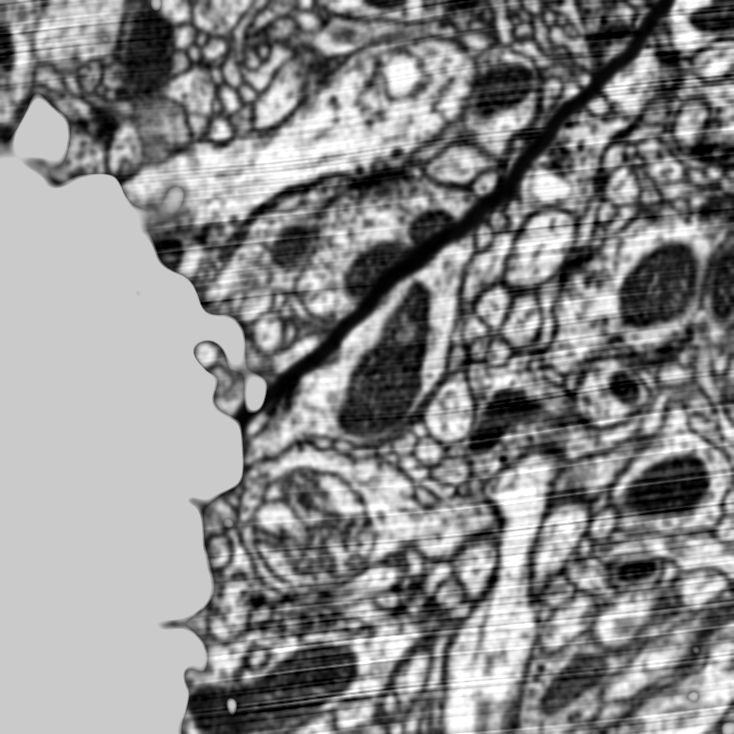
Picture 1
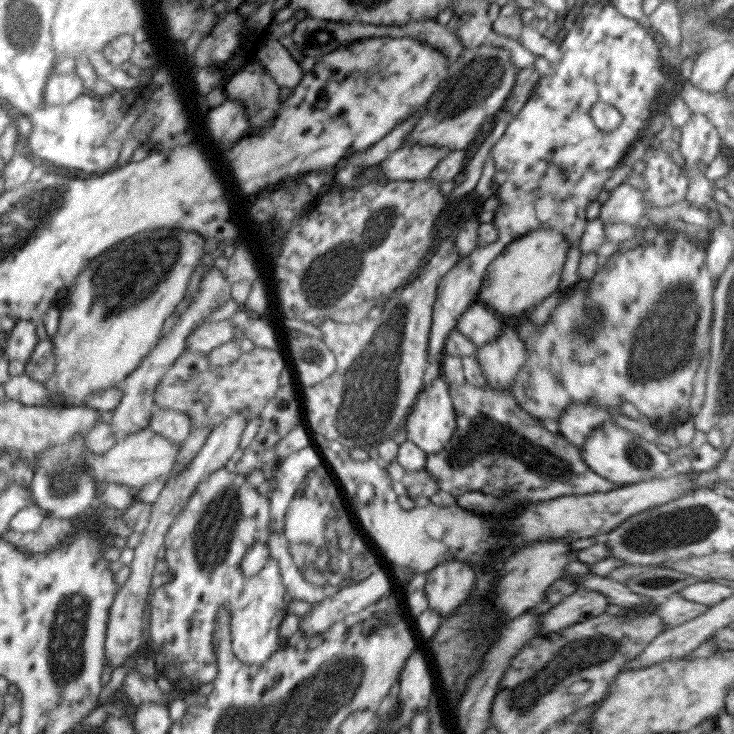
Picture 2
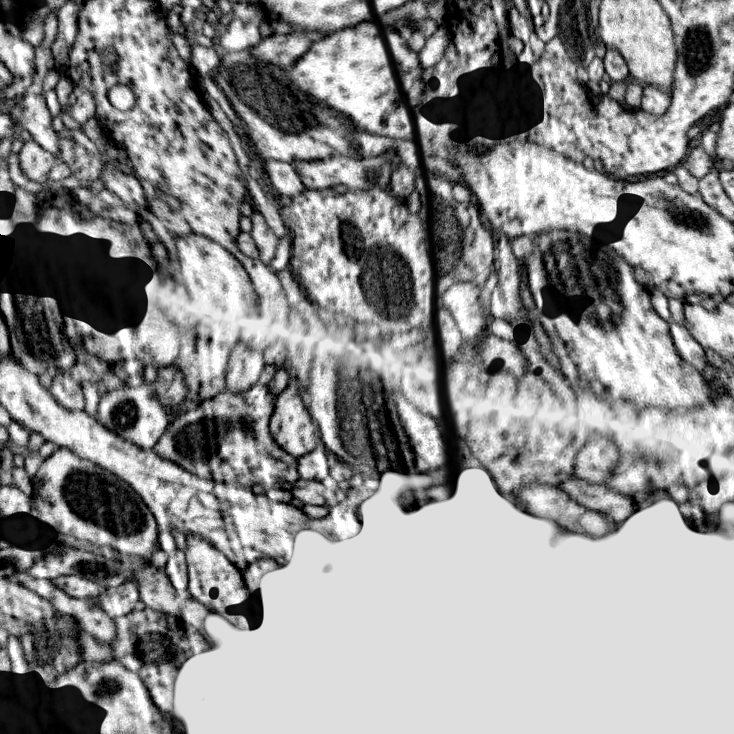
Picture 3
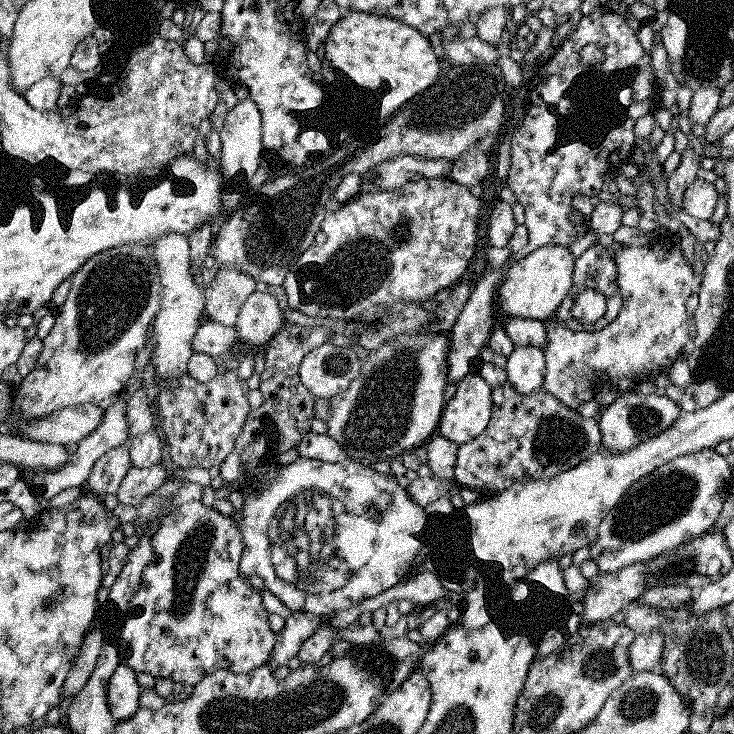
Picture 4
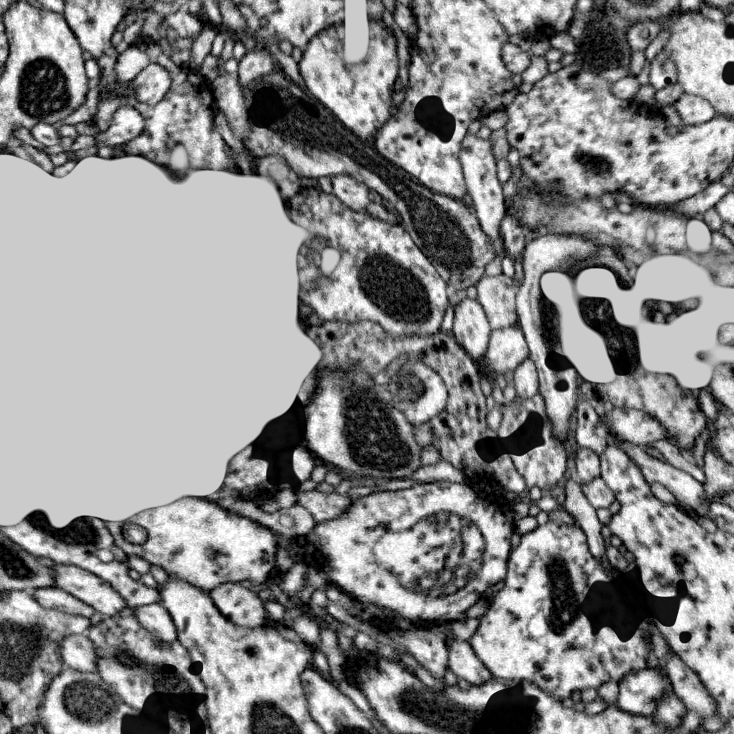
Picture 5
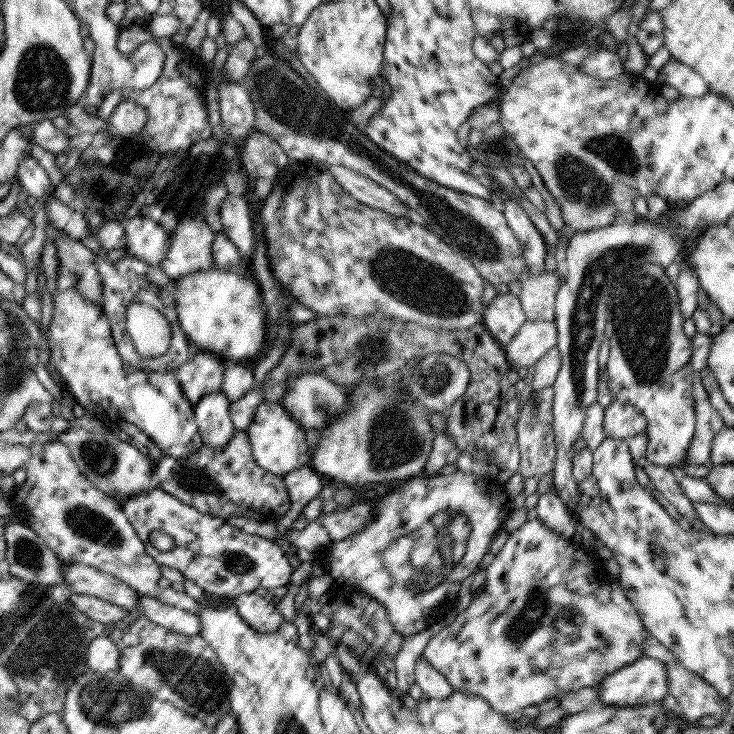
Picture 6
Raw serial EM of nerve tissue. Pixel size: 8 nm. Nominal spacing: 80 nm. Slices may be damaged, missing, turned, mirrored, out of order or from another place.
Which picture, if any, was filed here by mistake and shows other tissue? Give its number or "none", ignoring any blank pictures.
none

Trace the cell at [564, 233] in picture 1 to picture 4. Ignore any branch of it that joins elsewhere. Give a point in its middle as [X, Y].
[534, 288]

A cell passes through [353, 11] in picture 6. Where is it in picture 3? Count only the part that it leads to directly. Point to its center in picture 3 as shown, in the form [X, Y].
[383, 70]

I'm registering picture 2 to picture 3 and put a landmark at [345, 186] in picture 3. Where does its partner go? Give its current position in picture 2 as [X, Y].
[384, 184]

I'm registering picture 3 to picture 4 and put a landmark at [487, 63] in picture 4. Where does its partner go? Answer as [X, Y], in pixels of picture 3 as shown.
[246, 64]

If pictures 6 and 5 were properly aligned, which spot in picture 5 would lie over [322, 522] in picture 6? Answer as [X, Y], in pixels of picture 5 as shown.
[313, 508]

